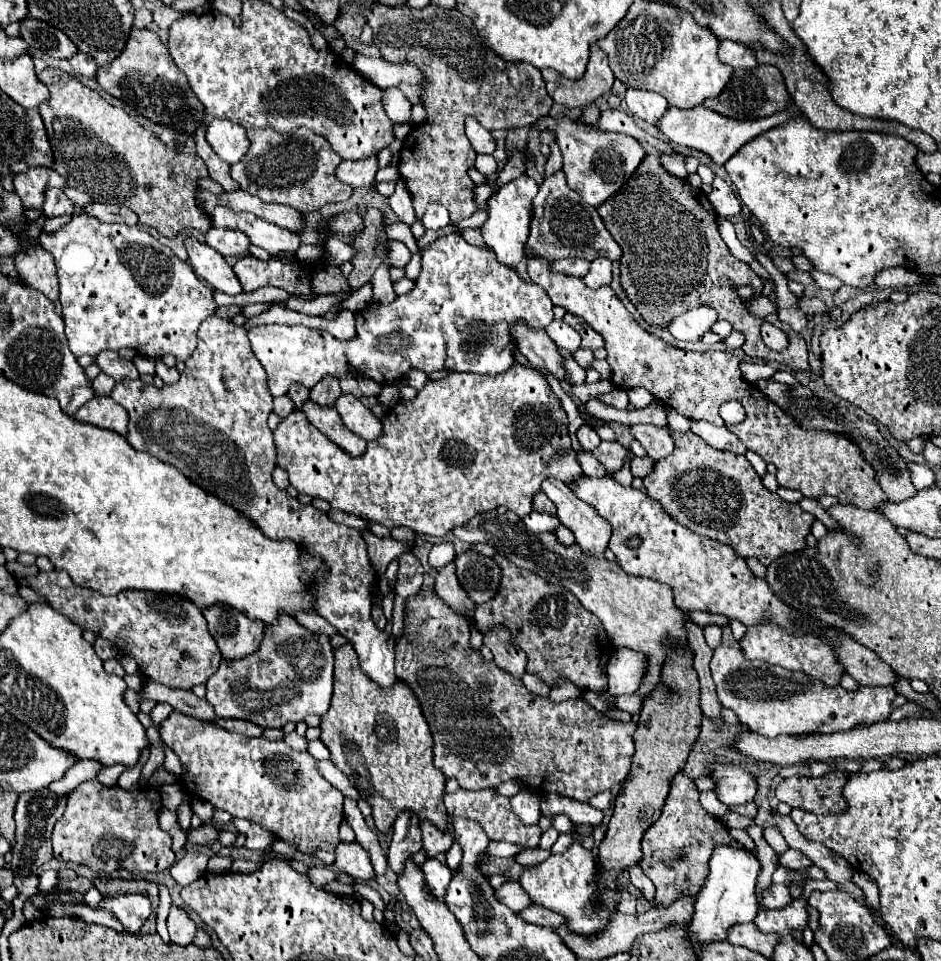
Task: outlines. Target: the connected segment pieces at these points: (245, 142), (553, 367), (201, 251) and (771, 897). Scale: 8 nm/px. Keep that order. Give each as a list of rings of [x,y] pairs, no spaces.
[[[211,119],[207,127],[207,141],[213,151],[229,165],[239,163],[249,151],[249,139],[245,129],[225,119]]]
[[[515,323],[513,325],[513,335],[517,335],[517,339],[521,339],[519,353],[523,357],[527,357],[527,361],[533,367],[545,369],[553,377],[557,377],[559,381],[569,383],[567,369],[565,369],[565,359],[545,331],[525,331],[525,327],[517,327],[517,323]]]
[[[185,237],[185,249],[193,271],[203,277],[213,289],[227,295],[241,293],[241,283],[237,283],[237,275],[233,275],[231,265],[219,251],[213,251],[213,247],[197,241],[195,237]]]
[[[771,885],[761,893],[761,905],[765,909],[781,909],[791,901],[793,897],[789,895],[789,889],[785,885]]]

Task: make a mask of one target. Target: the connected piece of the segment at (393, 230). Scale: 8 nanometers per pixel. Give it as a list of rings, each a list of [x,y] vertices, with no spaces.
[[[391,223],[391,225],[387,225],[387,239],[399,239],[405,245],[409,245],[409,249],[413,253],[417,253],[417,241],[415,241],[409,225],[405,225],[405,223]]]

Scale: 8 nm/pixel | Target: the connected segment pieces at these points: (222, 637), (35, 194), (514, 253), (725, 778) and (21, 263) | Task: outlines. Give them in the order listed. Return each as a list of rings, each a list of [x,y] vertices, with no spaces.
[[[223,603],[205,607],[203,617],[225,659],[241,659],[241,655],[257,651],[263,639],[263,625],[259,619],[249,619],[243,611]]]
[[[33,167],[27,173],[19,173],[13,177],[13,187],[15,193],[21,197],[21,203],[25,209],[43,209],[43,201],[45,201],[45,191],[49,187],[67,187],[67,181],[57,175],[51,169],[45,167]]]
[[[521,175],[519,179],[513,179],[505,187],[501,187],[497,193],[493,193],[487,201],[487,221],[481,225],[481,235],[489,247],[493,247],[499,263],[507,267],[517,267],[523,259],[525,243],[529,237],[529,221],[531,221],[531,201],[537,195],[539,185],[535,179]]]
[[[713,765],[713,779],[717,781],[715,793],[727,805],[751,803],[757,797],[759,783],[757,777],[743,767],[731,765]]]
[[[35,245],[29,251],[19,251],[13,255],[15,269],[21,277],[21,281],[43,295],[47,295],[51,301],[57,299],[57,275],[55,275],[55,263],[53,255],[49,255],[43,247]]]

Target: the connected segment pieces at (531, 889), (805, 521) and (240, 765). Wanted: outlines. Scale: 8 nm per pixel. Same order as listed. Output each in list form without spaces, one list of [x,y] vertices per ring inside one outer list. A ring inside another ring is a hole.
[[[573,845],[561,855],[549,855],[543,863],[535,867],[527,867],[521,875],[521,885],[533,899],[533,903],[543,905],[555,913],[561,913],[567,917],[567,927],[579,935],[595,935],[601,931],[601,927],[609,921],[609,915],[617,911],[619,895],[611,891],[599,893],[595,885],[595,853],[589,849],[583,849],[581,845]],[[597,901],[603,901],[601,907],[593,907]]]
[[[669,429],[669,435],[673,435],[671,439],[675,443],[673,453],[667,455],[665,459],[655,461],[651,473],[643,477],[643,485],[647,489],[647,495],[659,501],[665,513],[669,513],[677,523],[681,523],[683,527],[691,529],[697,535],[731,545],[735,553],[741,555],[743,559],[757,557],[763,565],[771,565],[777,557],[805,547],[805,537],[809,535],[809,527],[815,521],[815,517],[801,511],[797,503],[783,501],[777,493],[769,491],[743,455],[717,451],[691,431]]]
[[[171,711],[171,715],[163,721],[159,733],[161,739],[181,759],[181,767],[185,769],[181,775],[181,787],[187,795],[209,801],[213,807],[223,809],[233,817],[249,819],[259,827],[273,831],[279,839],[293,843],[303,855],[309,855],[319,847],[333,851],[335,843],[339,843],[339,823],[343,821],[345,797],[319,775],[313,755],[297,753],[285,741],[269,741],[265,737],[245,737],[231,733],[217,723],[199,721],[179,711]]]

